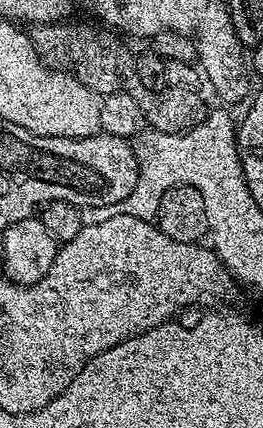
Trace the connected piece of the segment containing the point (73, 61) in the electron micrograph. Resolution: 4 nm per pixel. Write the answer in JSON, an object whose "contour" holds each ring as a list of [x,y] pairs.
{"contour":[[[62,20],[59,22],[47,22],[41,25],[38,25],[36,27],[37,31],[32,31],[31,37],[33,40],[33,46],[37,50],[38,56],[41,57],[41,61],[48,64],[50,67],[64,70],[66,74],[73,74],[75,77],[77,77],[78,80],[83,83],[87,88],[91,88],[96,94],[100,95],[107,95],[107,94],[131,94],[132,99],[135,100],[136,104],[139,106],[140,109],[142,109],[146,125],[153,130],[157,130],[159,132],[163,133],[171,133],[171,134],[182,134],[185,131],[188,131],[189,129],[194,128],[196,125],[201,123],[207,117],[209,113],[209,106],[206,106],[202,96],[200,95],[201,92],[196,89],[189,89],[189,88],[175,88],[174,86],[168,86],[163,91],[156,91],[146,85],[144,81],[142,81],[141,77],[138,74],[137,70],[137,58],[135,57],[135,54],[132,54],[131,51],[128,50],[127,47],[124,46],[121,41],[123,41],[122,35],[118,33],[118,31],[104,25],[104,24],[98,24],[96,21],[93,20],[85,20],[89,22],[73,22],[74,20]]]}

